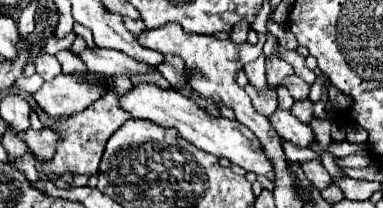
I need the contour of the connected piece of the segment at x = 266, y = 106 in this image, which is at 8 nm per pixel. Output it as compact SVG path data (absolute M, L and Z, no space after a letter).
M247 84L245 92L251 96L253 106L257 108L257 112L261 112L263 116L271 116L277 110L277 88L257 90L251 84Z

